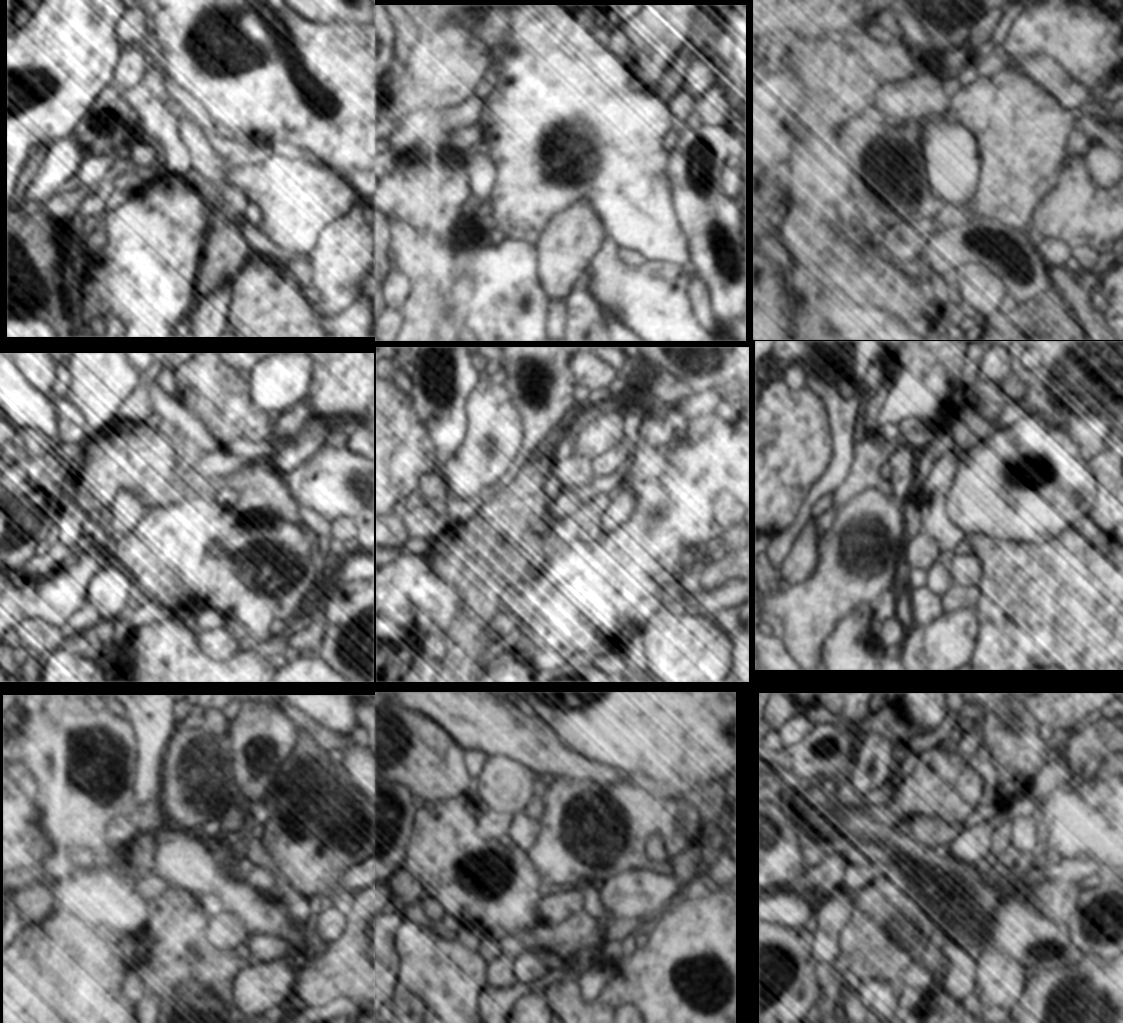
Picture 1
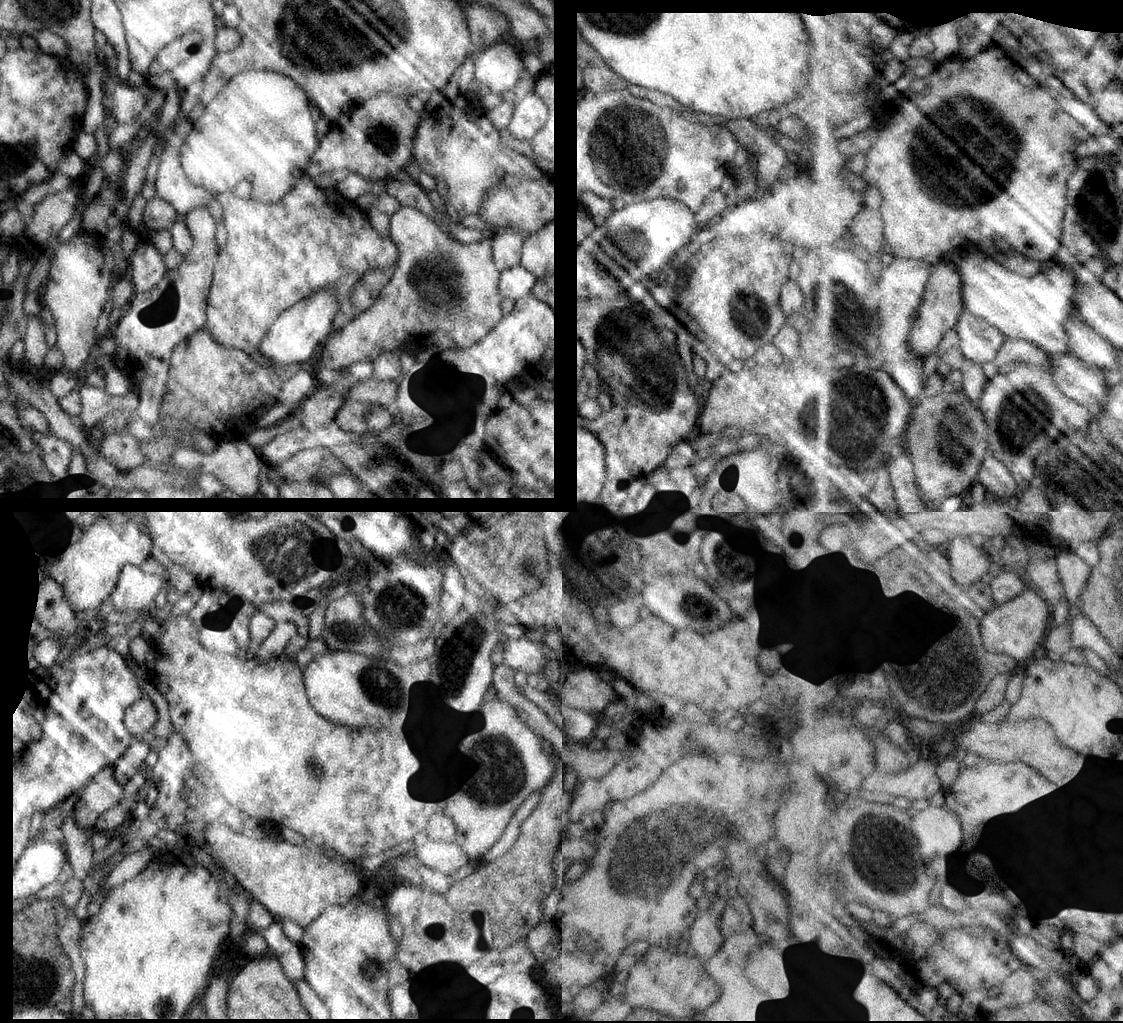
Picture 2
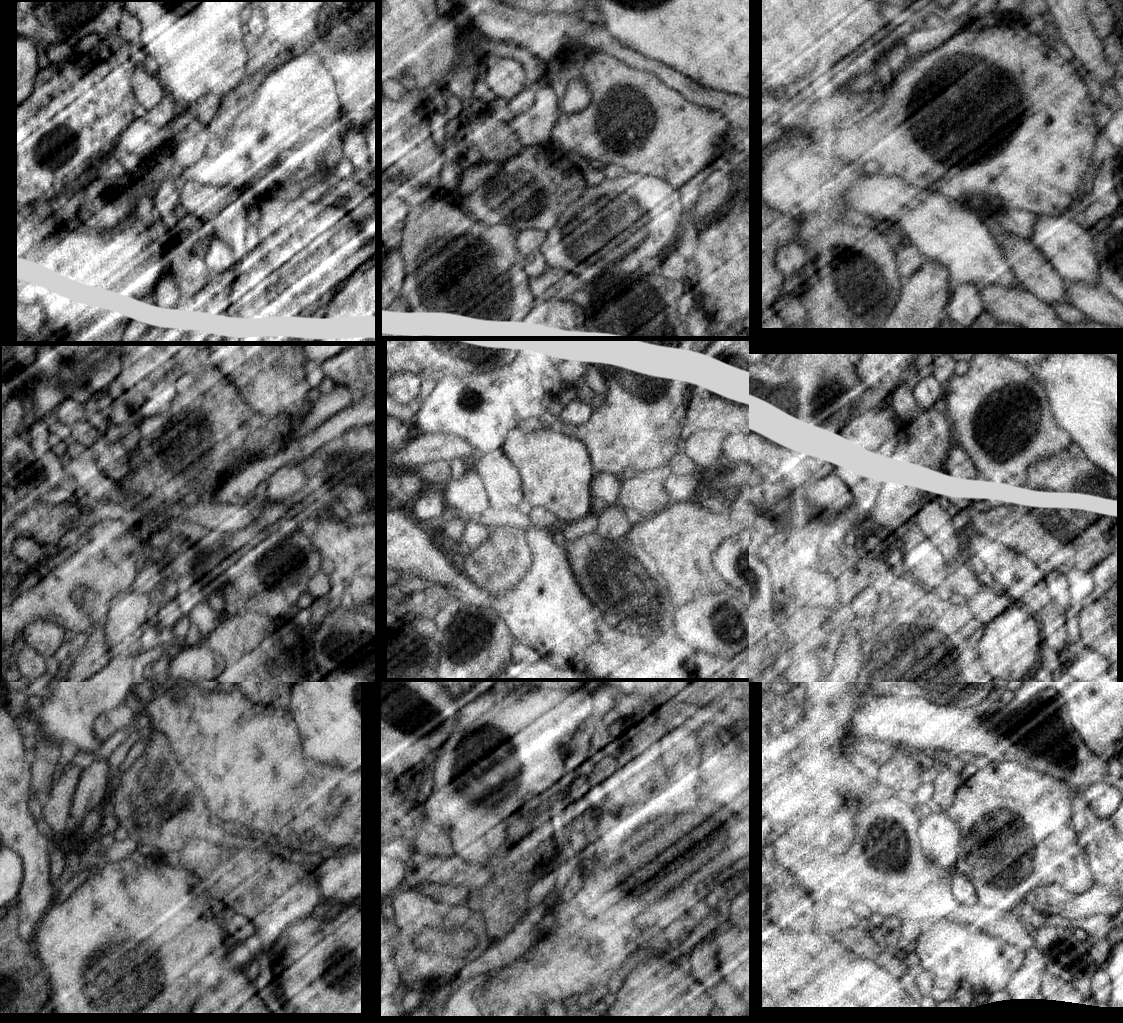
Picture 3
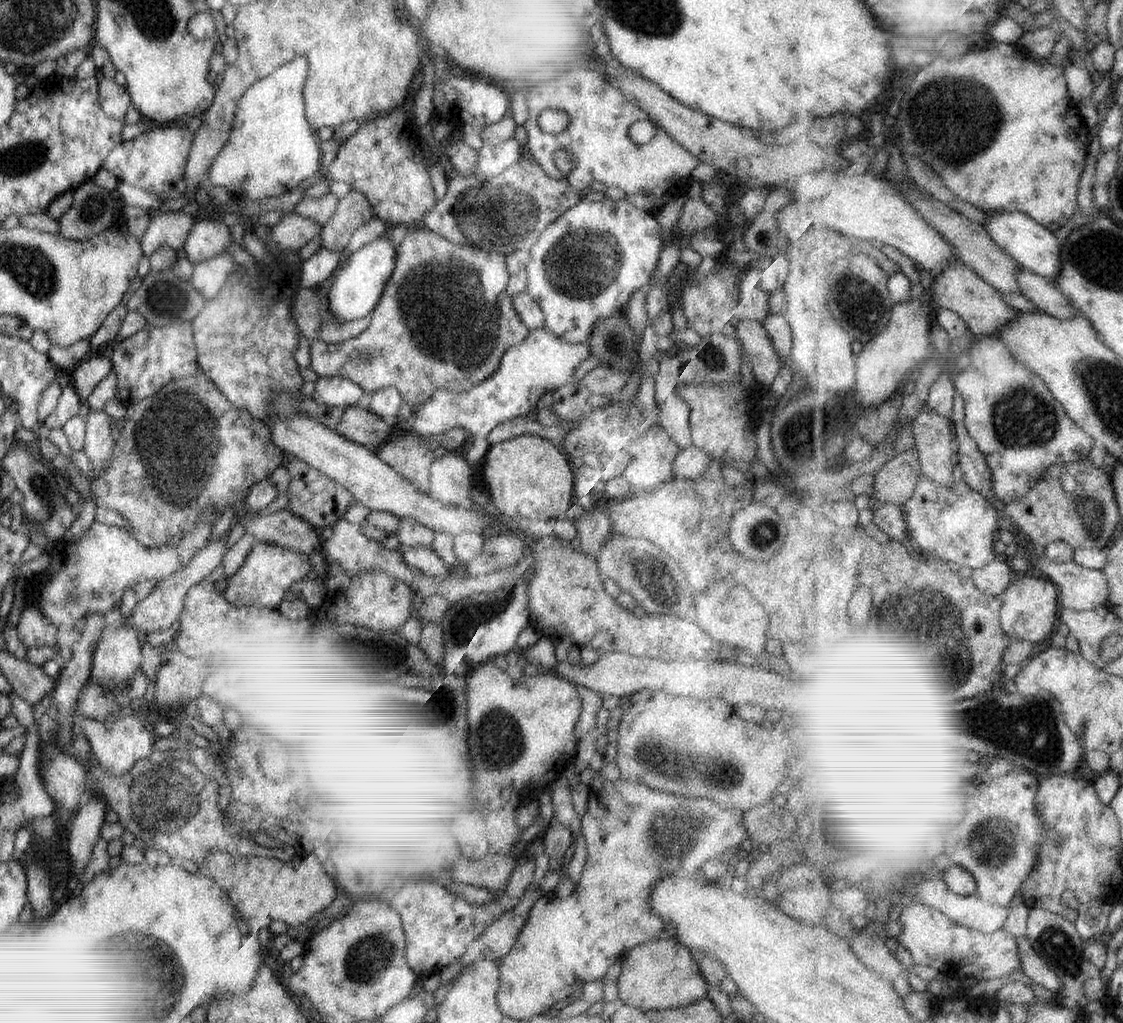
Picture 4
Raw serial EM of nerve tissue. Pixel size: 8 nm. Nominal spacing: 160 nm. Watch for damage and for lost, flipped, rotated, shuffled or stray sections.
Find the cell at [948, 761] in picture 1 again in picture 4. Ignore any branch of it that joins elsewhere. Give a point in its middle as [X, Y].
[526, 477]

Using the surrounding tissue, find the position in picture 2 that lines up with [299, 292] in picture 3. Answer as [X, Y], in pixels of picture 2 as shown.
[273, 286]

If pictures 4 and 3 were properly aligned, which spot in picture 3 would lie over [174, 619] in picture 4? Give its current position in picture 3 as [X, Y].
[182, 621]

